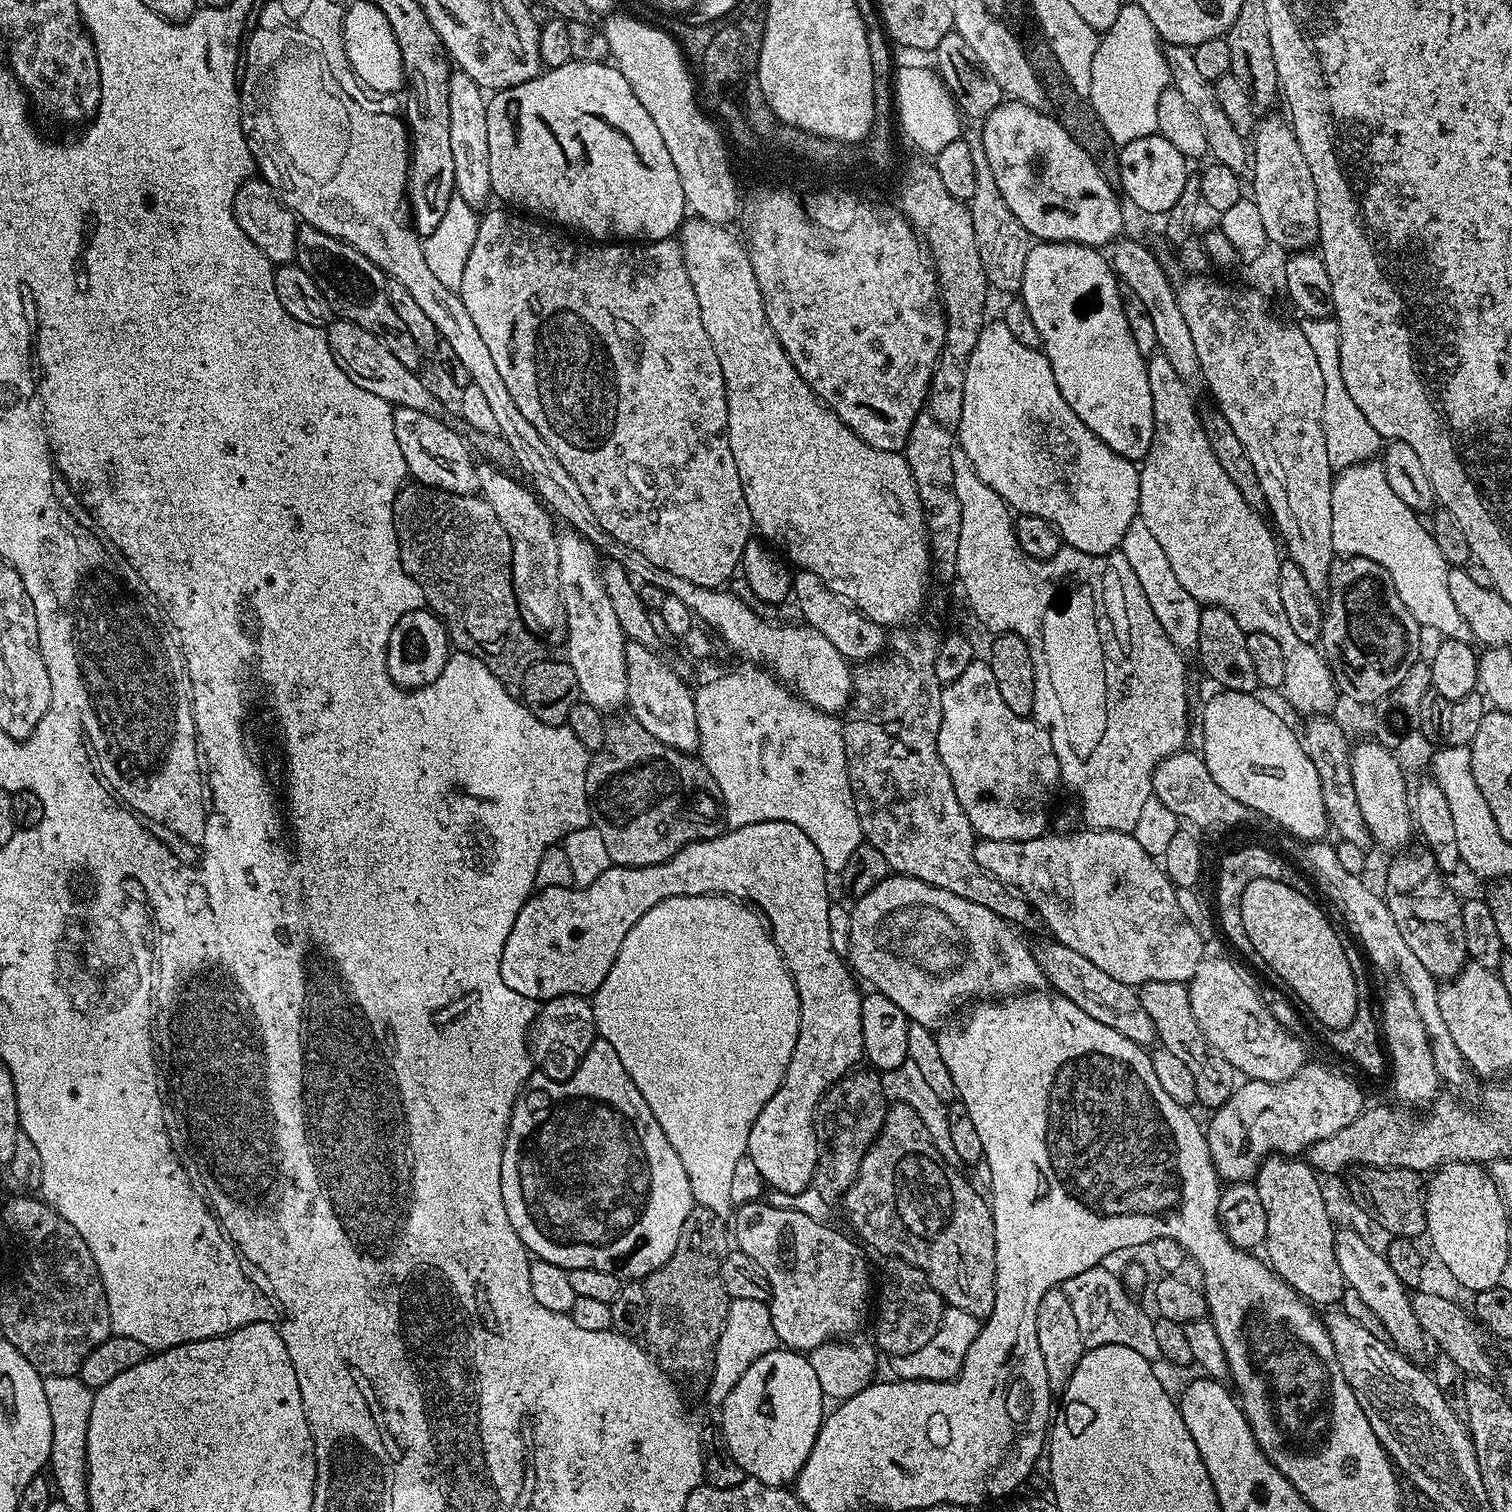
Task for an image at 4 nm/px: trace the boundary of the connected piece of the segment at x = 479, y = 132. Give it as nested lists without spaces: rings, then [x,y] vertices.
[[[459,70],[449,73],[451,182],[460,194],[490,189],[490,142],[486,138],[488,100],[483,88]]]

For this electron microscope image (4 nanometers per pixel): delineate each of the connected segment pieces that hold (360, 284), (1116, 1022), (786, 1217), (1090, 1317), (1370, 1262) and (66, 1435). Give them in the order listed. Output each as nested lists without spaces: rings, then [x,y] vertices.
[[[309,224],[303,227],[302,238],[297,243],[295,263],[314,278],[318,290],[322,290],[326,302],[339,319],[352,320],[362,326],[362,330],[370,330],[370,334],[374,334],[374,338],[378,338],[378,342],[382,342],[382,346],[386,346],[402,366],[413,370],[420,368],[422,353],[411,337],[408,324],[398,318],[388,301],[385,269],[381,265],[358,254],[347,240],[334,238]]]
[[[1049,942],[1045,948],[1037,949],[1035,956],[1044,971],[1045,981],[1053,984],[1059,995],[1065,996],[1070,1002],[1074,1002],[1078,1009],[1084,1010],[1086,1014],[1094,1018],[1102,1025],[1108,1026],[1118,1033],[1124,1034],[1126,1038],[1141,1046],[1155,1045],[1157,1043],[1154,1022],[1142,1008],[1142,1002],[1137,996],[1137,989],[1130,985],[1118,982],[1110,978],[1102,969],[1092,963],[1090,957],[1080,952],[1079,947],[1071,948],[1057,942]]]
[[[755,1202],[748,1204],[741,1204],[735,1209],[736,1211],[736,1226],[734,1222],[734,1244],[737,1249],[745,1252],[750,1258],[754,1260],[761,1268],[762,1274],[769,1284],[771,1292],[770,1299],[767,1301],[767,1308],[769,1314],[772,1316],[772,1328],[776,1332],[779,1343],[785,1349],[805,1353],[808,1351],[812,1344],[821,1344],[827,1340],[838,1340],[841,1338],[851,1337],[864,1324],[864,1319],[868,1316],[868,1291],[873,1291],[874,1284],[870,1279],[870,1273],[866,1268],[866,1258],[864,1256],[864,1248],[851,1235],[843,1236],[836,1228],[831,1228],[831,1223],[816,1222],[810,1218],[806,1213],[799,1212],[792,1208],[779,1208],[769,1202]]]
[[[1108,1266],[1087,1268],[1082,1273],[1065,1279],[1062,1285],[1066,1298],[1070,1298],[1070,1307],[1078,1322],[1078,1332],[1086,1341],[1088,1349],[1129,1344],[1134,1346],[1134,1350],[1143,1353],[1150,1344],[1148,1320],[1145,1320],[1144,1315],[1133,1304],[1129,1304],[1128,1297],[1132,1292],[1125,1288],[1123,1279],[1104,1267]]]
[[[1352,1228],[1339,1229],[1336,1232],[1336,1257],[1344,1275],[1344,1283],[1356,1290],[1362,1301],[1378,1316],[1385,1327],[1388,1340],[1396,1351],[1414,1358],[1421,1352],[1423,1344],[1426,1344],[1426,1337],[1422,1326],[1418,1326],[1418,1318],[1414,1318],[1409,1289],[1399,1280],[1398,1275],[1394,1274],[1385,1253],[1380,1250],[1375,1252],[1367,1244],[1369,1241],[1361,1236]]]
[[[79,1375],[75,1376],[46,1376],[44,1377],[44,1390],[46,1392],[46,1406],[50,1408],[50,1426],[52,1427],[52,1459],[50,1461],[50,1472],[52,1468],[52,1480],[60,1488],[80,1488],[80,1490],[88,1487],[88,1463],[86,1462],[86,1430],[90,1426],[90,1406],[92,1405],[93,1389],[87,1388],[80,1381]]]

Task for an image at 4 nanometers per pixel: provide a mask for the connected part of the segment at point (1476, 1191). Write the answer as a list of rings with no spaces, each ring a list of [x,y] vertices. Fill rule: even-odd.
[[[1446,1163],[1435,1172],[1440,1176],[1452,1176],[1452,1180],[1444,1180],[1444,1184],[1436,1184],[1436,1188],[1456,1188],[1457,1192],[1436,1192],[1436,1200],[1432,1200],[1432,1189],[1425,1187],[1424,1212],[1425,1219],[1444,1220],[1444,1224],[1436,1224],[1436,1228],[1444,1228],[1444,1232],[1432,1232],[1426,1236],[1439,1262],[1454,1277],[1462,1288],[1475,1294],[1486,1291],[1503,1281],[1504,1270],[1510,1254],[1510,1222],[1506,1218],[1505,1206],[1498,1194],[1497,1186],[1491,1175],[1478,1164]]]

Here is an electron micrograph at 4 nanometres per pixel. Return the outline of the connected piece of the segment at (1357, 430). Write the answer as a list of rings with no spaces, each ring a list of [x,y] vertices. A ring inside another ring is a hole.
[[[1321,358],[1318,367],[1320,367],[1323,379],[1322,432],[1325,434],[1330,466],[1334,470],[1343,470],[1373,459],[1381,451],[1382,439],[1366,420],[1366,414],[1362,414],[1362,410],[1358,410],[1354,398],[1350,398],[1350,390],[1346,390],[1346,381],[1344,381],[1342,361],[1339,358],[1332,358],[1332,360]],[[1344,448],[1364,449],[1361,452],[1352,453],[1347,452]]]

